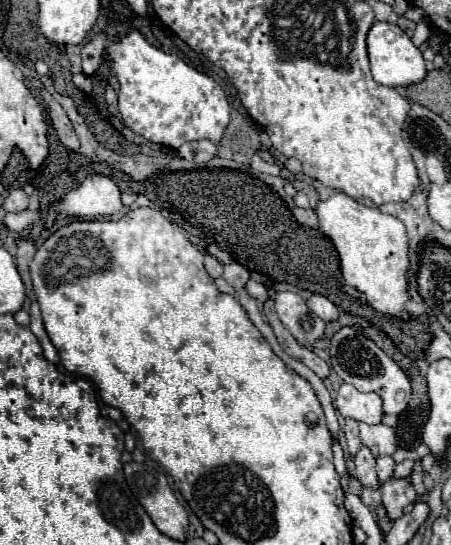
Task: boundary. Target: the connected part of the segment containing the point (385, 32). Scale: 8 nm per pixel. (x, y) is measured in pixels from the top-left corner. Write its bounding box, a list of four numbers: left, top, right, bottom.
[368,21,426,87]

